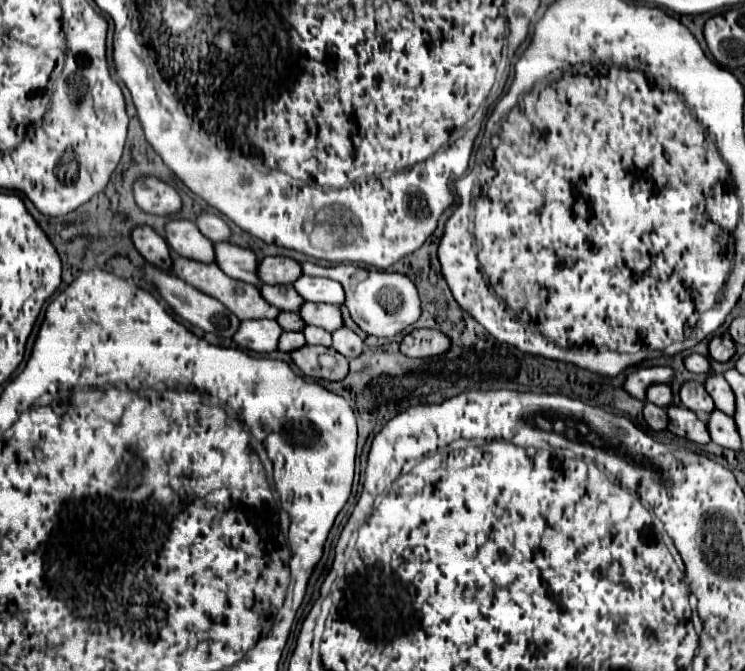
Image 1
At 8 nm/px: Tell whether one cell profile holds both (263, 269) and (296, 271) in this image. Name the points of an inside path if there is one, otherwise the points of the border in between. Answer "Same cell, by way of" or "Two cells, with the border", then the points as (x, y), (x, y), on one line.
Same cell, by way of (280, 273), (292, 272)

